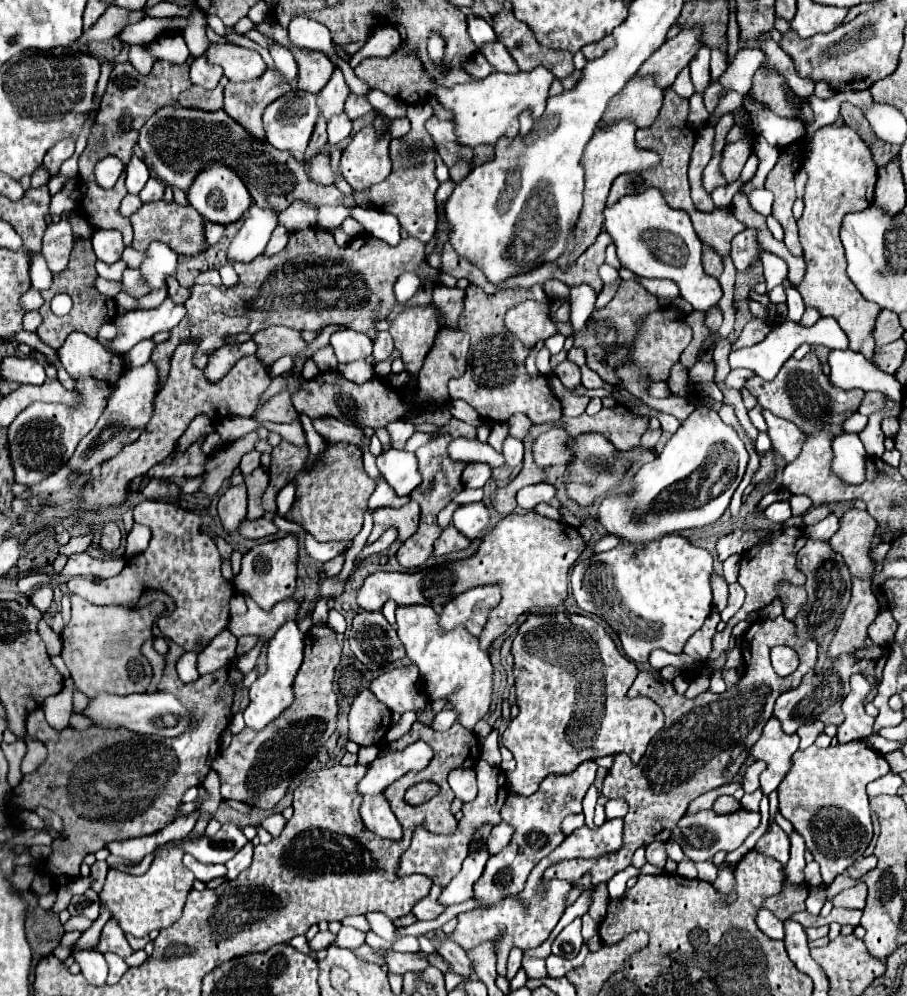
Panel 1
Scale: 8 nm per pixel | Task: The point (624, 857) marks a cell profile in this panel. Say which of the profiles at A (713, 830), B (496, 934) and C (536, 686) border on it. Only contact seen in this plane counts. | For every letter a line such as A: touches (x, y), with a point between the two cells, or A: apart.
A: touches (675, 825)
B: touches (557, 878)
C: touches (655, 734)

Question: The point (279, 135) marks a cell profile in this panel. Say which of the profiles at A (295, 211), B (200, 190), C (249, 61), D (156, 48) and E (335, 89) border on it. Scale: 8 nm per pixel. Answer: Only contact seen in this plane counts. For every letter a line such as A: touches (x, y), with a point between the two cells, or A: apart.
A: apart
B: apart
C: apart
D: apart
E: touches (317, 105)

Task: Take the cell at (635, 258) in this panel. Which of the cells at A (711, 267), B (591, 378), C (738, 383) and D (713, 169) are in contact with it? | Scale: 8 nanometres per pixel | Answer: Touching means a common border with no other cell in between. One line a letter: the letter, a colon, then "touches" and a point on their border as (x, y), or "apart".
A: touches (703, 266)
B: apart
C: apart
D: apart

